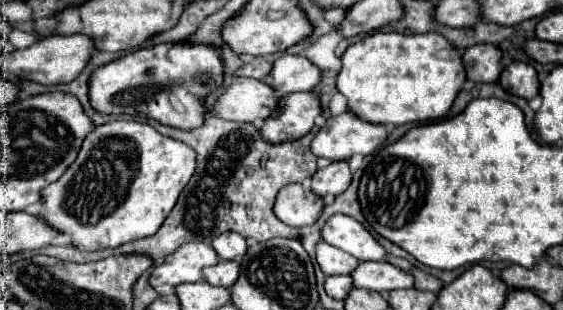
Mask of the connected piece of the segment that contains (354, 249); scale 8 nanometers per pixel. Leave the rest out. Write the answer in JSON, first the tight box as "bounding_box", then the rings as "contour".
{"bounding_box":[323,215,385,261],"contour":[[[333,215],[323,231],[323,241],[351,253],[359,261],[383,261],[385,249],[379,245],[379,241],[353,217],[349,215]]]}

